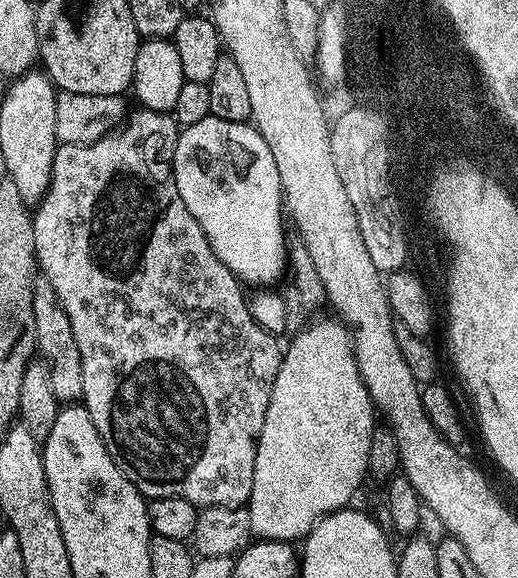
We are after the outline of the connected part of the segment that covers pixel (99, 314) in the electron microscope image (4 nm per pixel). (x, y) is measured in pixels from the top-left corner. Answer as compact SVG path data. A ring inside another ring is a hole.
M141 107L135 108L135 110L135 113L132 114L126 122L123 120L121 124L112 128L110 132L103 135L103 137L99 138L96 142L89 142L86 145L59 144L58 148L54 150L50 185L46 188L46 194L42 197L40 204L32 213L34 218L34 256L37 266L52 283L52 287L56 291L62 306L68 311L68 323L72 323L72 335L76 335L76 343L80 347L80 363L84 367L84 387L82 388L81 400L86 406L88 415L92 415L92 423L96 427L96 431L100 435L100 439L104 443L108 455L112 455L116 467L120 467L120 471L124 471L124 475L127 479L130 480L138 489L139 493L147 499L153 499L155 497L179 497L180 499L188 499L188 503L199 507L205 507L207 505L233 505L235 507L242 507L245 506L250 499L254 468L256 467L256 447L260 439L260 431L264 427L264 415L268 415L268 403L272 399L272 387L276 383L276 375L280 371L280 363L282 362L284 349L281 344L278 346L279 338L277 336L266 332L265 329L261 329L254 321L254 316L250 313L247 294L242 294L241 287L243 288L243 286L240 284L239 278L235 277L229 267L216 255L216 251L212 249L212 243L206 238L204 231L200 227L200 223L196 221L196 215L192 215L192 211L188 211L188 207L184 205L184 199L180 197L180 191L176 189L176 179L174 178L174 152L176 151L176 143L178 142L178 134L180 132L178 122L174 120L170 113L157 113L151 109L143 109Z

